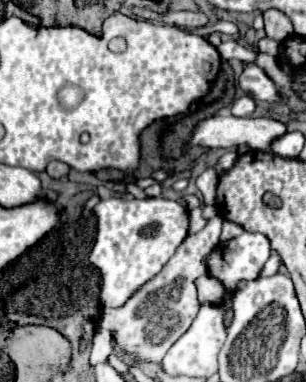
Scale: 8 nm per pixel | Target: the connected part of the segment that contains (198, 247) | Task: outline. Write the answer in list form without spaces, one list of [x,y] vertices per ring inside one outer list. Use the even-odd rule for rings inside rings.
[[[216,215],[202,231],[188,235],[176,249],[176,255],[162,267],[162,273],[142,285],[142,289],[138,289],[138,293],[134,293],[126,305],[118,309],[106,309],[100,315],[100,323],[104,323],[114,335],[116,345],[138,363],[160,363],[170,345],[174,345],[182,333],[186,333],[192,319],[196,317],[200,301],[196,297],[194,279],[208,273],[204,257],[220,243],[222,221],[224,219]]]

